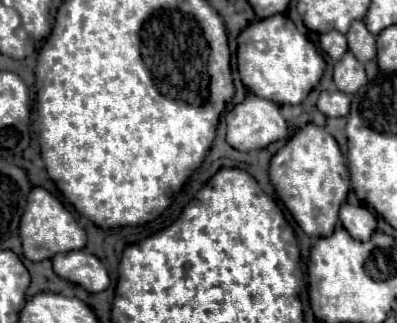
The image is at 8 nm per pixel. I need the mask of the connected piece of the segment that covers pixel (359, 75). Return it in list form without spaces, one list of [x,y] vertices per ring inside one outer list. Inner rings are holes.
[[[347,51],[343,55],[343,59],[335,65],[333,81],[335,81],[339,91],[343,91],[347,95],[353,95],[355,91],[359,91],[359,87],[363,87],[363,83],[367,83],[367,75],[365,75],[363,63],[359,63],[351,55],[351,51]]]

